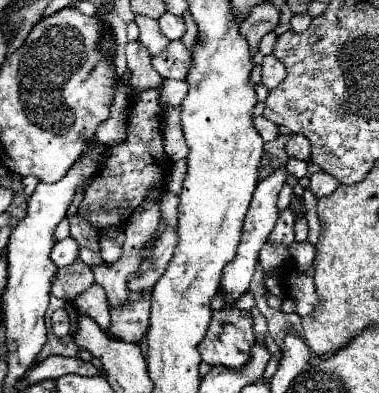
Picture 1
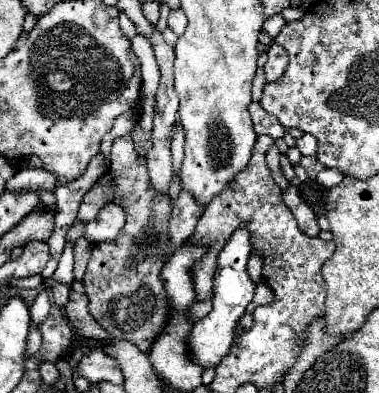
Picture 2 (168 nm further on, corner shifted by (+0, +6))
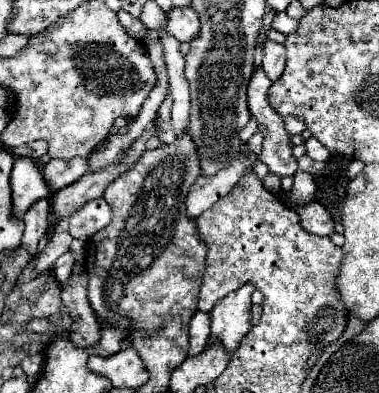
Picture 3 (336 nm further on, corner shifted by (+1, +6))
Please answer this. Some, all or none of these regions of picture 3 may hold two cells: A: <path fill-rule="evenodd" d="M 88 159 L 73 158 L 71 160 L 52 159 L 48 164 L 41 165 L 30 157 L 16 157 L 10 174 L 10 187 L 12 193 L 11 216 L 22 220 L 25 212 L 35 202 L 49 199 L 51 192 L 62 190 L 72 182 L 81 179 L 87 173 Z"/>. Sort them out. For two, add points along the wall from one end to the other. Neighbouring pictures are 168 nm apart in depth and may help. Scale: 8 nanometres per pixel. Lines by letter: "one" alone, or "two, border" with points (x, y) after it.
A: two, border (41, 166), (42, 177), (51, 191)

